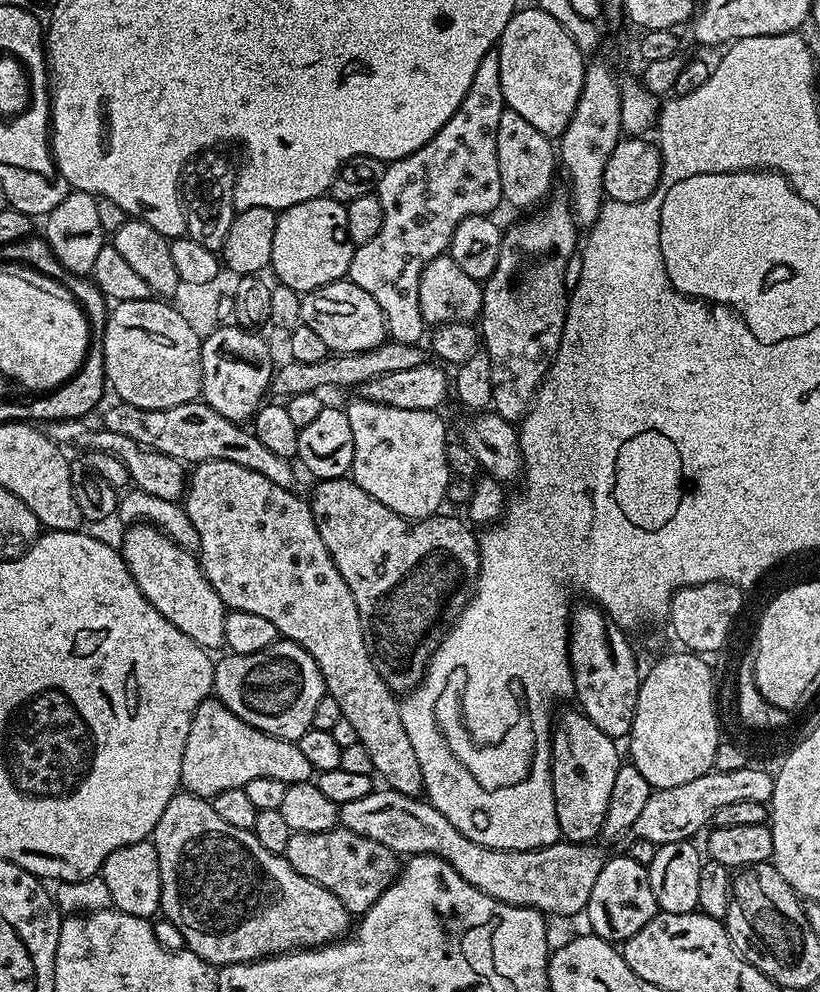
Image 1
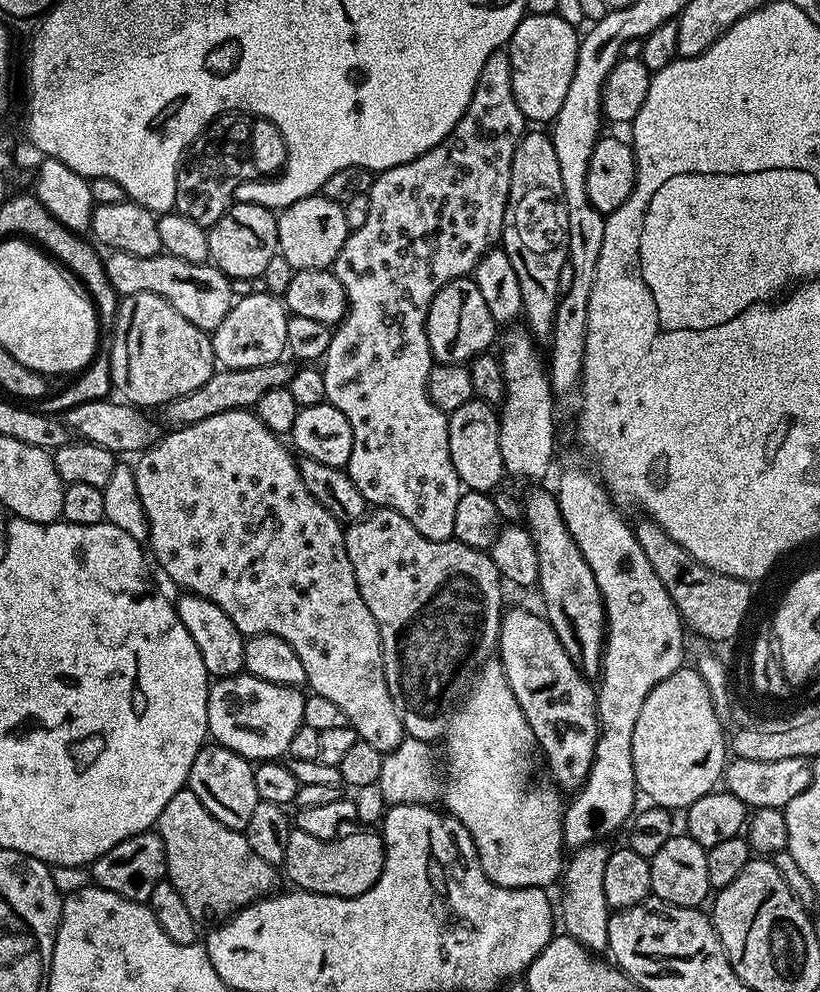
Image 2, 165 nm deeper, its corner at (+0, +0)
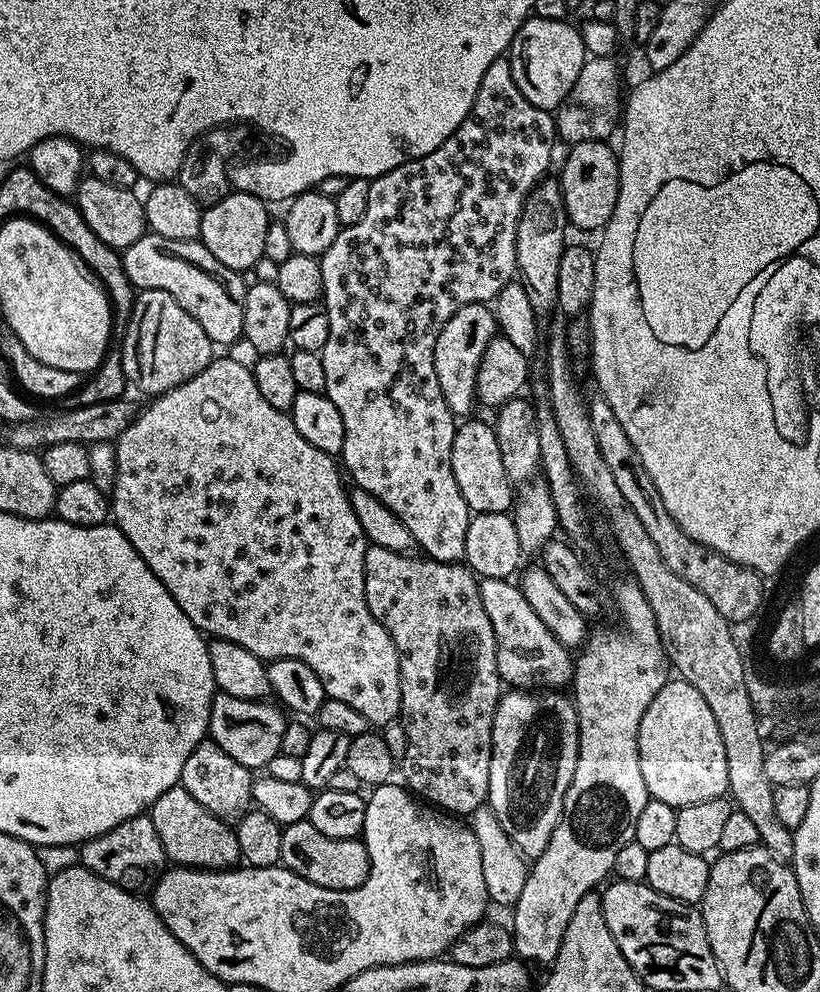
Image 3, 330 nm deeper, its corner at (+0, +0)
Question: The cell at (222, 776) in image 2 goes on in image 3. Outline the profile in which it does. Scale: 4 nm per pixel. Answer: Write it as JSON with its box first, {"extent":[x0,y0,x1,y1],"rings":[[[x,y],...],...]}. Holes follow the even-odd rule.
{"extent":[180,738,252,822],"rings":[[[206,738],[194,748],[186,760],[180,775],[181,787],[184,787],[199,804],[216,817],[225,822],[235,822],[251,811],[252,808],[252,781],[251,769],[242,766],[230,758],[217,743]]]}

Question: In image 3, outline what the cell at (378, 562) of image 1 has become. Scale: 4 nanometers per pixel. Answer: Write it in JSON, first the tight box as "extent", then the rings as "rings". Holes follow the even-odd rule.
{"extent":[364,544,502,818],"rings":[[[373,544],[366,550],[364,559],[364,597],[366,606],[370,606],[370,614],[390,634],[400,659],[400,689],[402,702],[400,703],[400,716],[404,725],[404,733],[408,739],[408,749],[404,751],[404,780],[409,792],[415,794],[421,801],[435,806],[449,814],[460,818],[471,817],[473,812],[485,807],[488,799],[488,783],[490,782],[490,758],[492,757],[492,723],[496,713],[496,704],[502,695],[502,681],[498,674],[496,661],[496,639],[494,626],[490,626],[490,618],[486,618],[486,610],[482,610],[480,597],[480,580],[471,568],[463,563],[447,564],[437,560],[429,560],[420,554],[405,554],[386,550],[382,546]]]}

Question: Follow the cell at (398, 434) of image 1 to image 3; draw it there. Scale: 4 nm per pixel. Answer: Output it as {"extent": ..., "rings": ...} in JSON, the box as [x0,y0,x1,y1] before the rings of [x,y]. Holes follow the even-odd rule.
{"extent":[319,58,557,564],"rings":[[[501,58],[490,62],[486,74],[482,74],[482,83],[478,85],[478,94],[474,98],[474,106],[470,114],[430,154],[417,160],[407,160],[402,166],[390,170],[386,174],[375,177],[370,183],[370,206],[366,206],[366,214],[362,214],[362,222],[341,227],[340,233],[324,255],[319,257],[322,270],[322,286],[324,294],[322,303],[326,306],[326,314],[330,314],[330,338],[326,338],[326,346],[320,352],[322,366],[326,369],[326,390],[324,395],[338,406],[338,414],[342,414],[342,426],[346,426],[346,438],[342,453],[342,464],[352,475],[351,483],[357,488],[366,490],[378,498],[402,522],[406,522],[410,534],[414,534],[419,551],[429,560],[455,564],[463,561],[466,550],[466,526],[470,513],[466,506],[466,498],[462,498],[462,490],[458,490],[458,482],[454,482],[454,470],[450,462],[450,454],[454,446],[454,434],[457,421],[451,410],[446,406],[446,398],[442,398],[442,386],[438,386],[438,374],[434,374],[434,342],[438,342],[438,334],[446,322],[462,306],[467,304],[488,304],[495,301],[502,286],[513,283],[516,271],[516,231],[518,218],[522,214],[522,206],[526,198],[535,190],[536,185],[549,175],[548,167],[552,164],[552,143],[557,143],[556,122],[553,113],[546,108],[534,106],[518,90],[518,82],[514,82],[511,59]]]}

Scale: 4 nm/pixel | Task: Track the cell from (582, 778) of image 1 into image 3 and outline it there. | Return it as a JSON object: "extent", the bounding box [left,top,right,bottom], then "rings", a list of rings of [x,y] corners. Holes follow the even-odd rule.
{"extent":[480,578,574,690],"rings":[[[483,578],[480,580],[480,597],[482,598],[482,610],[486,610],[486,618],[490,618],[490,626],[494,626],[496,661],[501,681],[516,690],[563,689],[571,681],[574,671],[573,653],[564,648],[558,642],[558,638],[550,634],[550,630],[546,630],[542,618],[538,618],[538,614],[534,614],[534,609],[530,607],[530,602],[526,602],[519,583],[511,579]]]}

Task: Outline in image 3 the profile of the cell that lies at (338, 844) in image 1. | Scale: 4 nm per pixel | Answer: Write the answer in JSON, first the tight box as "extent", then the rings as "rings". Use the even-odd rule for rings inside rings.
{"extent":[280,820,370,890],"rings":[[[309,820],[294,822],[284,828],[280,864],[306,878],[306,882],[314,882],[314,886],[326,886],[330,890],[354,890],[362,886],[370,870],[370,858],[363,839],[326,838],[326,834],[314,830]]]}

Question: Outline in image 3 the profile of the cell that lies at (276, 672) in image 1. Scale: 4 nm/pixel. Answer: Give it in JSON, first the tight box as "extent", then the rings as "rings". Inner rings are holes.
{"extent":[208,691,286,770],"rings":[[[217,691],[210,706],[208,723],[210,739],[217,743],[230,758],[234,758],[235,762],[240,762],[242,766],[251,770],[267,769],[270,758],[277,756],[282,746],[282,730],[286,723],[286,716],[275,703],[272,703],[273,705],[268,703],[264,700],[234,698],[230,694]]]}

